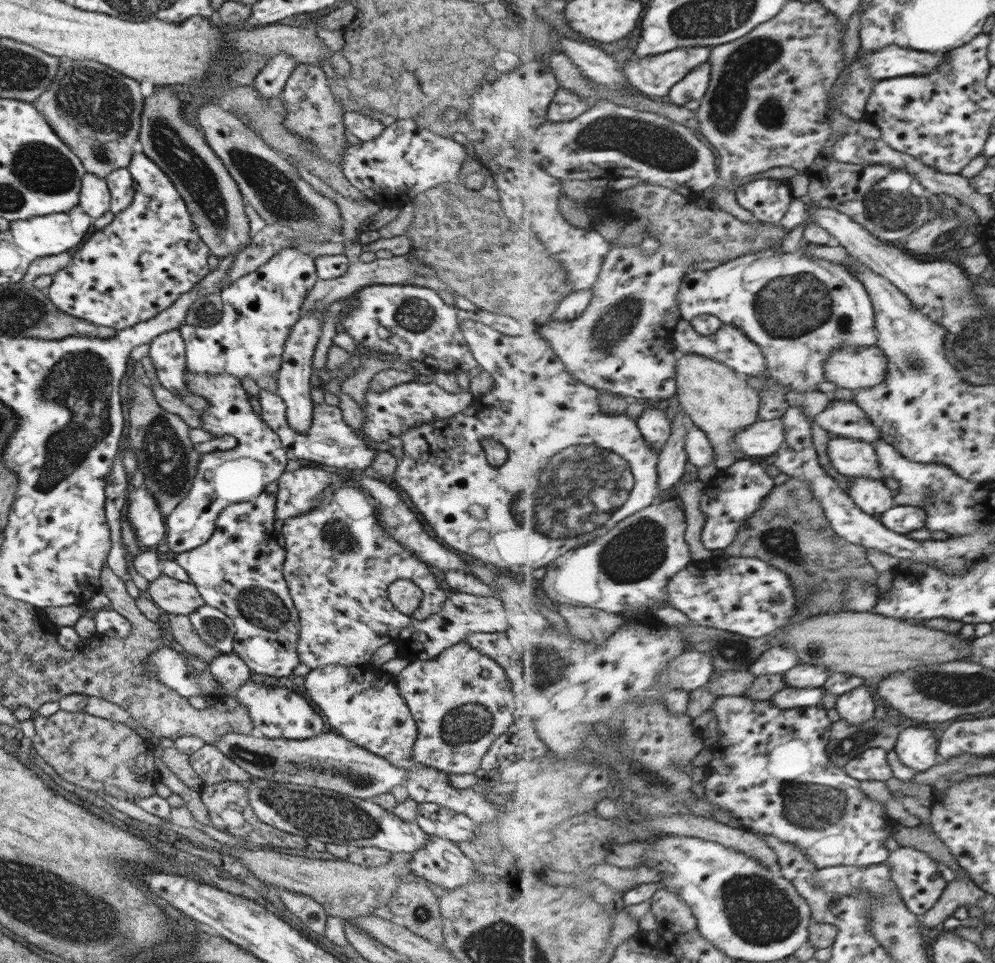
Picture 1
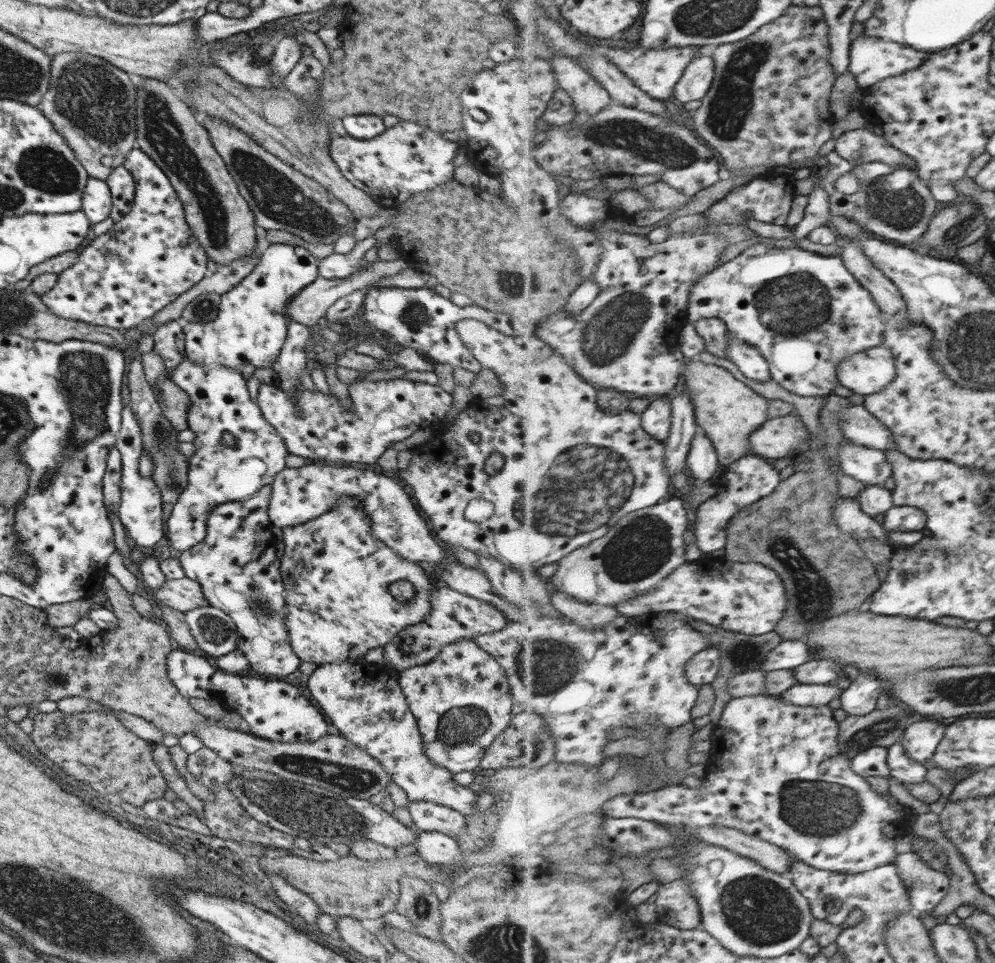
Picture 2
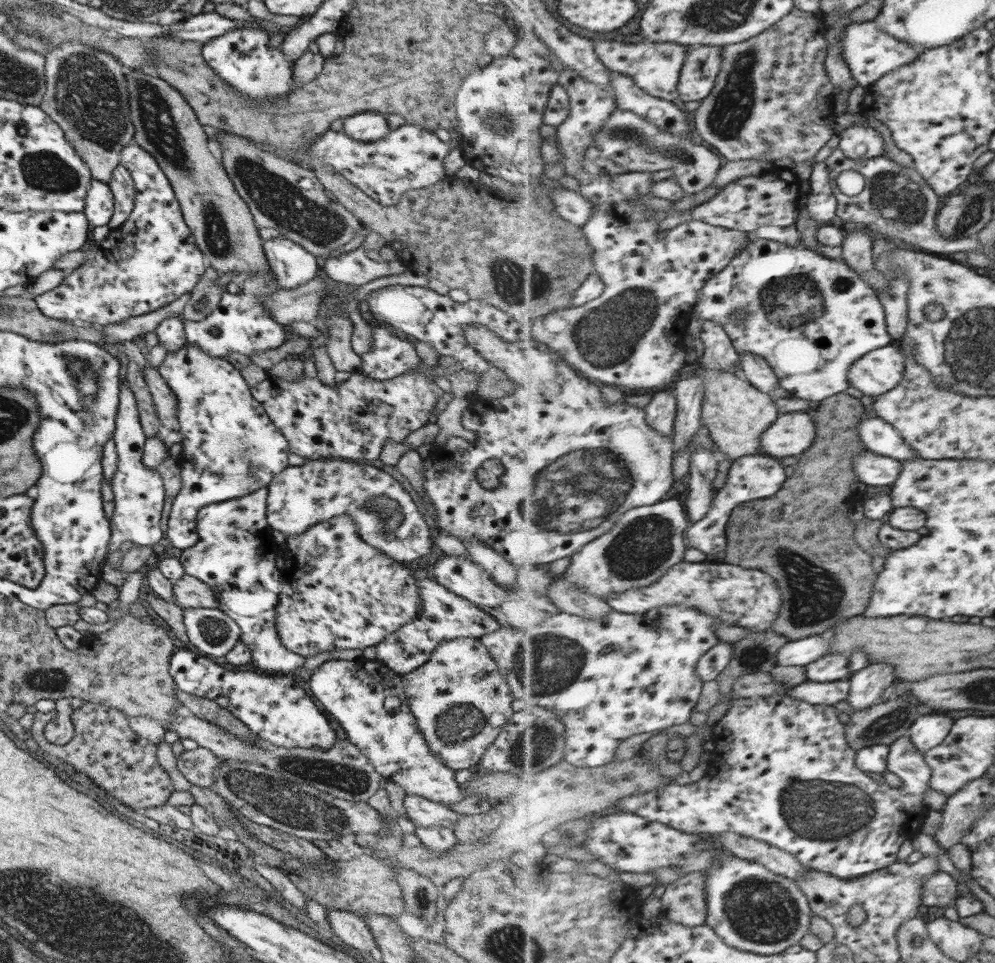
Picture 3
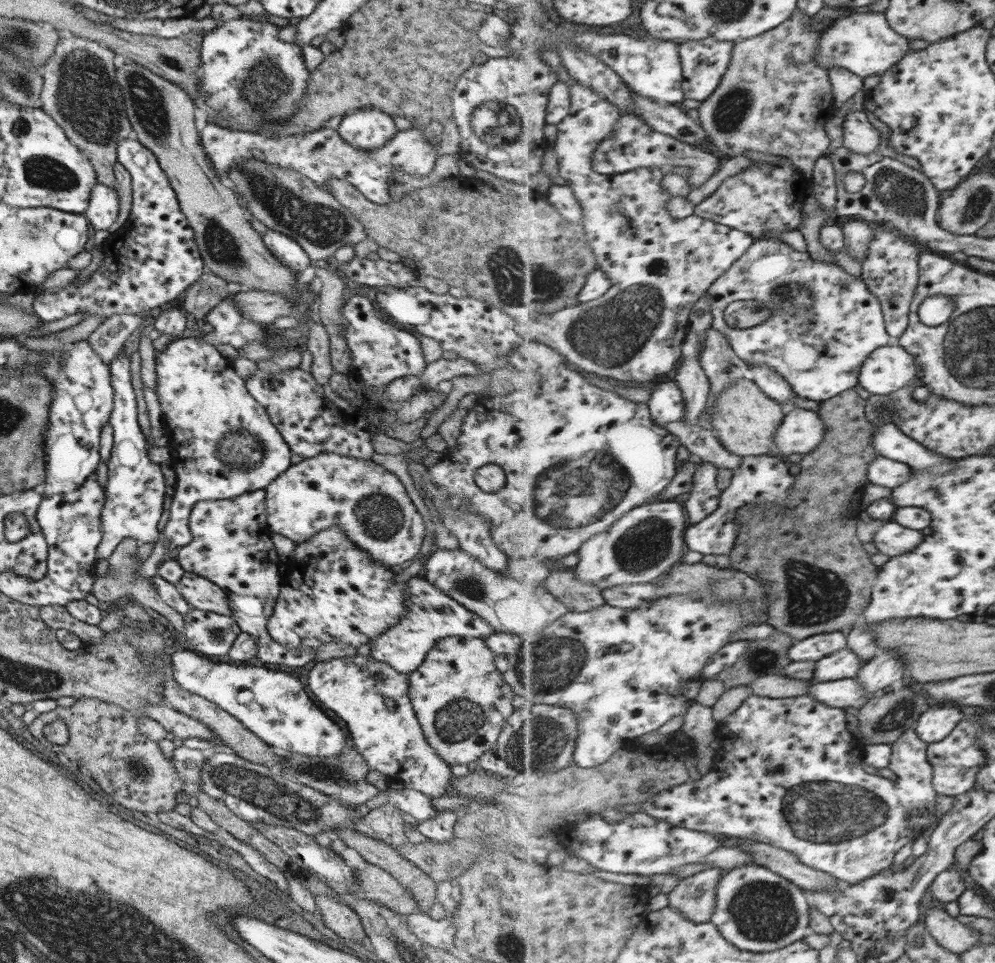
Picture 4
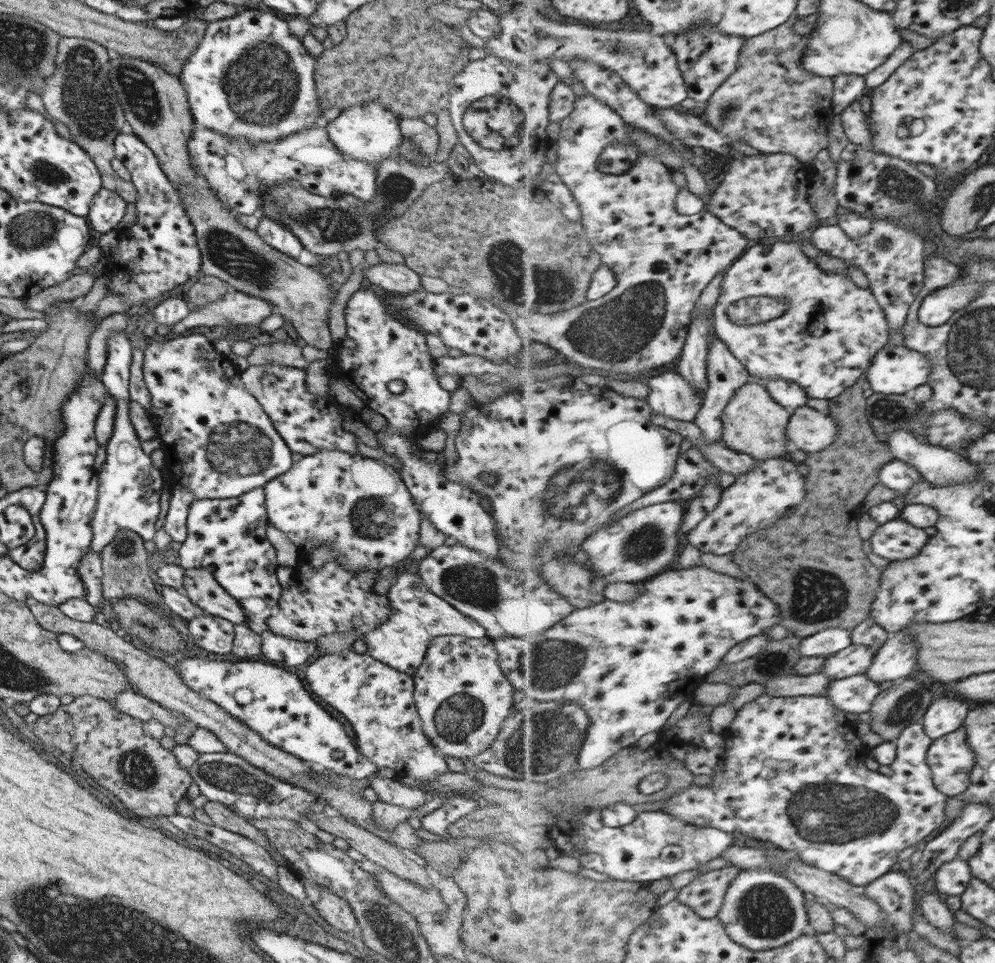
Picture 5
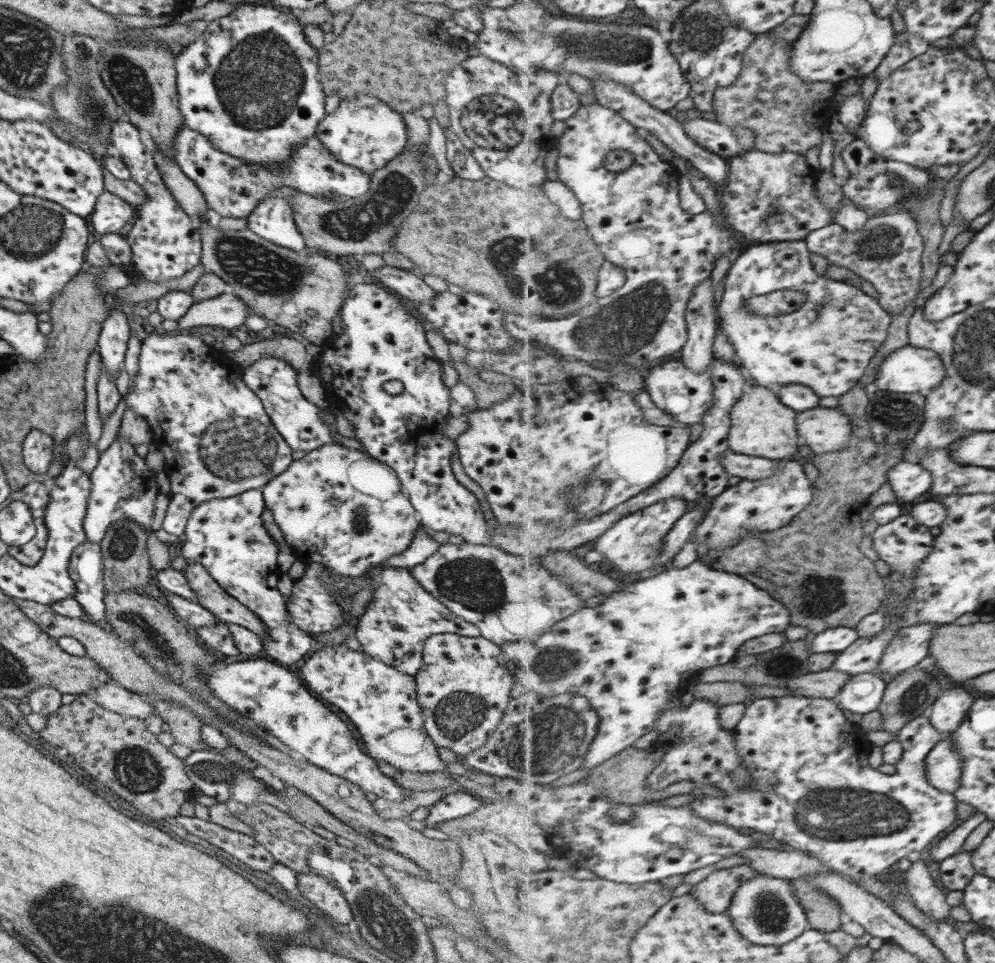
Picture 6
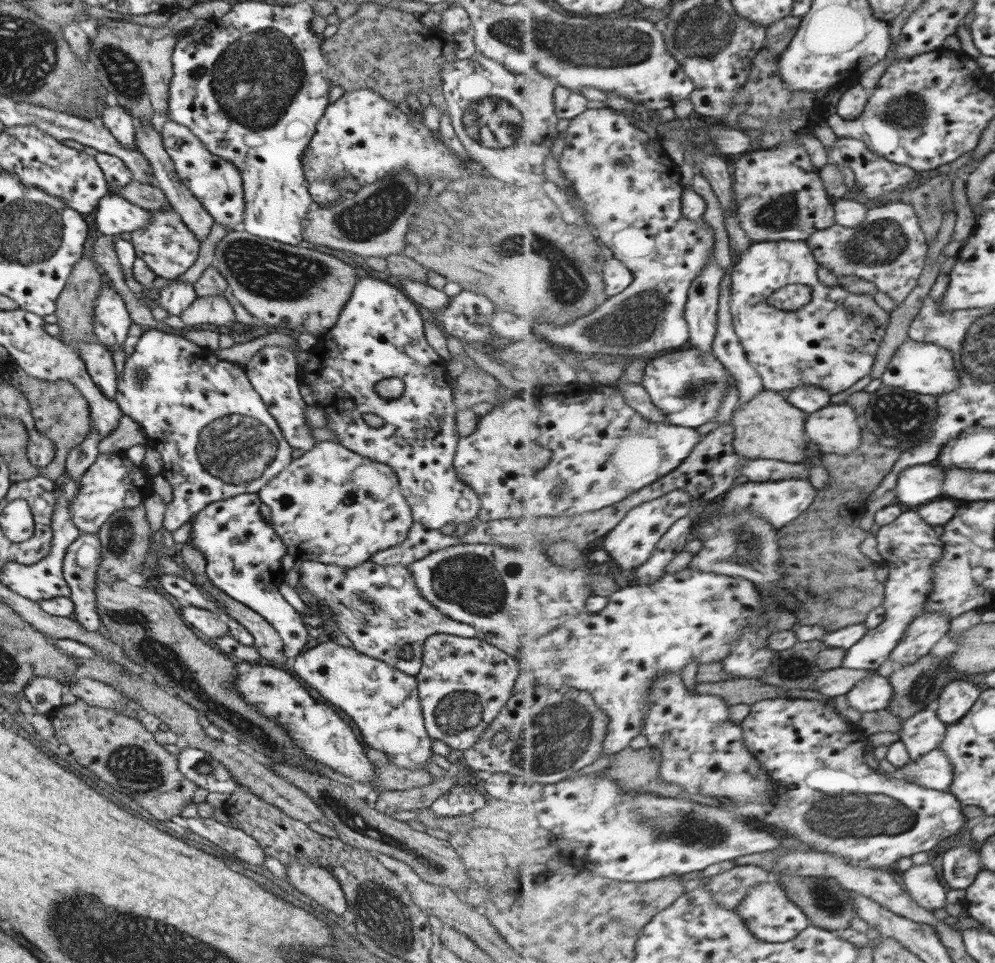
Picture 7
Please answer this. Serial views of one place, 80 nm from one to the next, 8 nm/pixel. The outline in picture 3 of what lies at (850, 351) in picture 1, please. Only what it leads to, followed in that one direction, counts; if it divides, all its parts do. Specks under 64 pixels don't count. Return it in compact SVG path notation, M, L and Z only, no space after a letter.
M895 344L871 351L853 363L850 370L851 387L871 397L894 390L907 374L904 353Z

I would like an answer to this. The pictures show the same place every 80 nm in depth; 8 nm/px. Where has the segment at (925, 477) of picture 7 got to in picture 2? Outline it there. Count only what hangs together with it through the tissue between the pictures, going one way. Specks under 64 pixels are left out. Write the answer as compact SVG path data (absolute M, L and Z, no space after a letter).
M856 443L845 444L839 458L843 473L865 485L882 485L892 477L892 464L887 460L886 452L881 450Z

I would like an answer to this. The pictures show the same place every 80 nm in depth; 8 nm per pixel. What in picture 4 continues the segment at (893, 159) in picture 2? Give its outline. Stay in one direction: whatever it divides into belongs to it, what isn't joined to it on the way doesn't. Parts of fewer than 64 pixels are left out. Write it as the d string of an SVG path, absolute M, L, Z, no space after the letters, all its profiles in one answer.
M853 111L845 116L843 122L843 146L857 154L878 152L881 132L867 120L867 114Z

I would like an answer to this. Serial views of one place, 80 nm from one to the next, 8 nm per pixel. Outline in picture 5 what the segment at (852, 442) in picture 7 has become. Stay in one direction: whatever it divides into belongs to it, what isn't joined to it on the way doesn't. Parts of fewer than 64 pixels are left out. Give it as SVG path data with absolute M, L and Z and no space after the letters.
M805 406L793 412L786 430L789 445L806 454L831 448L841 436L837 421L821 411Z

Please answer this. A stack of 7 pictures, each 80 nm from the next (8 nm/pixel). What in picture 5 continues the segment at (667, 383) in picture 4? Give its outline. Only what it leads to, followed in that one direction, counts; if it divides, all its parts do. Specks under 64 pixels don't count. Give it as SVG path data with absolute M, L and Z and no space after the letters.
M676 369L648 378L647 384L651 390L647 398L651 413L685 422L693 422L699 416L708 391L693 387Z

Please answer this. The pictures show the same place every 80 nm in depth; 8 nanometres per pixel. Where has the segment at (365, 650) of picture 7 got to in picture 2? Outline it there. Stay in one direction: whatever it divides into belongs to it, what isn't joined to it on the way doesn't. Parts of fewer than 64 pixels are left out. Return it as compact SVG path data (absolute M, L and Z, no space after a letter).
M432 587L430 592L430 611L427 616L417 624L403 627L383 646L384 664L395 668L397 671L406 668L427 664L441 648L457 640L472 639L475 635L489 634L501 630L508 620L500 610L489 603L472 599L460 592L455 592L447 587Z

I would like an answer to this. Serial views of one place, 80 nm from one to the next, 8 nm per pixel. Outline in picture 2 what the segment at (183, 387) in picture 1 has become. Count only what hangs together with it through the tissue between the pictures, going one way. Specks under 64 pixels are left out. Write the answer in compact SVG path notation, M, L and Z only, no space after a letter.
M167 321L155 327L151 335L152 350L163 360L165 372L171 371L184 357L184 334L181 326L176 321Z

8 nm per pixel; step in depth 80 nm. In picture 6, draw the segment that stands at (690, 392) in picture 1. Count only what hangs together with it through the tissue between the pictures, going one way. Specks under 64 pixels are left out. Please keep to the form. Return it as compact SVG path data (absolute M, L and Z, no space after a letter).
M757 385L748 387L738 404L733 408L733 425L729 433L729 447L738 454L769 460L794 460L799 450L799 412L783 404L775 389Z

